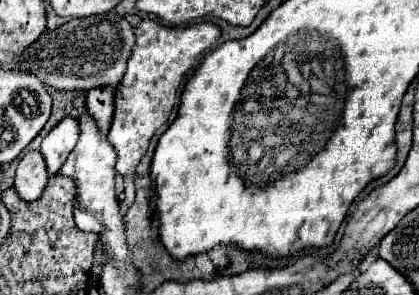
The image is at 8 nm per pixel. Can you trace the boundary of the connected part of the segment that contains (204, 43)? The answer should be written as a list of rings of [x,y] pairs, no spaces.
[[[144,18],[134,28],[136,44],[134,52],[130,54],[126,74],[116,90],[116,110],[114,110],[114,122],[108,132],[108,140],[118,150],[118,162],[116,172],[124,178],[124,194],[126,198],[120,202],[122,214],[128,212],[128,208],[134,202],[134,172],[140,164],[142,156],[148,150],[148,144],[156,130],[164,126],[170,118],[170,112],[176,104],[176,90],[186,76],[186,72],[194,66],[198,56],[208,50],[218,38],[220,28],[212,22],[198,22],[190,26],[164,26],[160,22],[154,22],[150,18]]]

